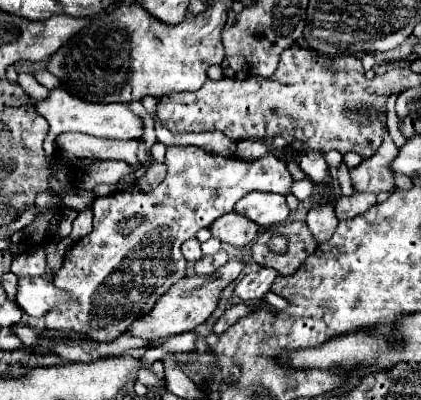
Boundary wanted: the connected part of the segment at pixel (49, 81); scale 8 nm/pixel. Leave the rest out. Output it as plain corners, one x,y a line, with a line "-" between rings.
35,71
33,75
35,75
37,81
39,81
43,87
47,87
47,89
55,89
55,87
59,87
59,81
57,81
49,71

